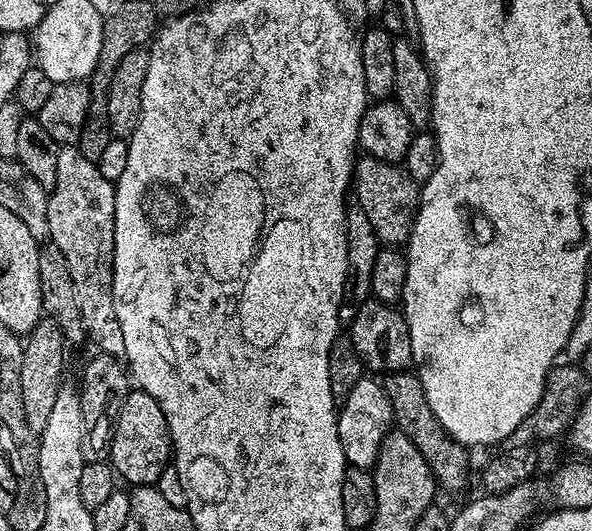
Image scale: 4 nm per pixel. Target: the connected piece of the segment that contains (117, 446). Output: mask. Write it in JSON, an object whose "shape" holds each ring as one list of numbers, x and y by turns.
{"shape":[[139,389,129,390,122,401,112,438,110,463,115,474,123,482,125,479,128,485,154,485,172,458,172,438,168,432,166,413,162,413,158,401,154,401,150,393]]}

